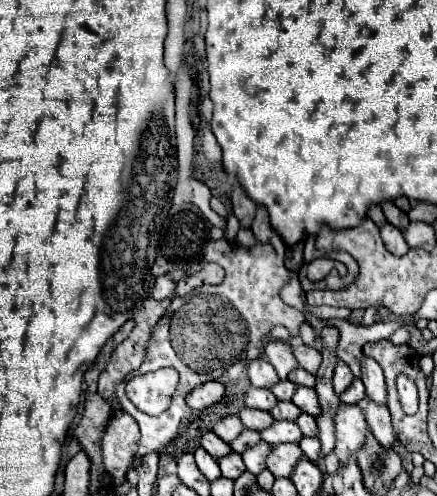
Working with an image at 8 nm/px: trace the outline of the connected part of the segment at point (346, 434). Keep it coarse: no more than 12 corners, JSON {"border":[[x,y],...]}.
{"border":[[357,405],[335,415],[333,453],[345,465],[365,445],[369,425]]}

